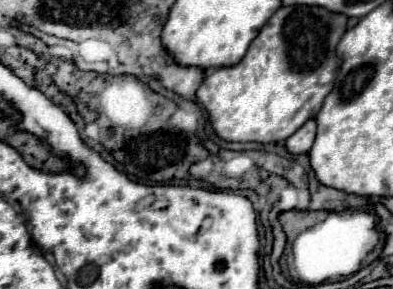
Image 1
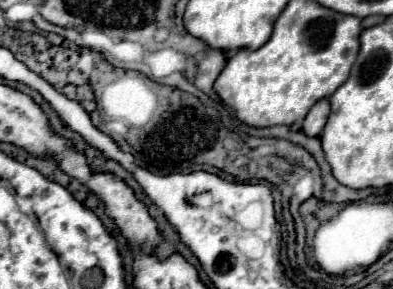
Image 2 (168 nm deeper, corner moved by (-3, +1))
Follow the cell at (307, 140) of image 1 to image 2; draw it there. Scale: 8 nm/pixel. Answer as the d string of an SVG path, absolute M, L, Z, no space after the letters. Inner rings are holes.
M323 98L319 100L311 110L309 114L305 116L305 122L303 122L303 132L307 136L319 136L325 122L327 122L327 114L331 110L331 104L329 104L329 98Z

